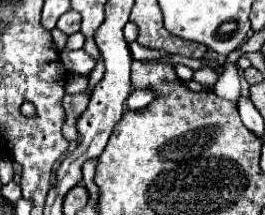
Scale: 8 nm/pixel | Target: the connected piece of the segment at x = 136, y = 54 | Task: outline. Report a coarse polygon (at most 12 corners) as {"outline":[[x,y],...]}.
{"outline":[[137,41],[129,45],[137,60],[158,60],[168,54],[140,46]]}

